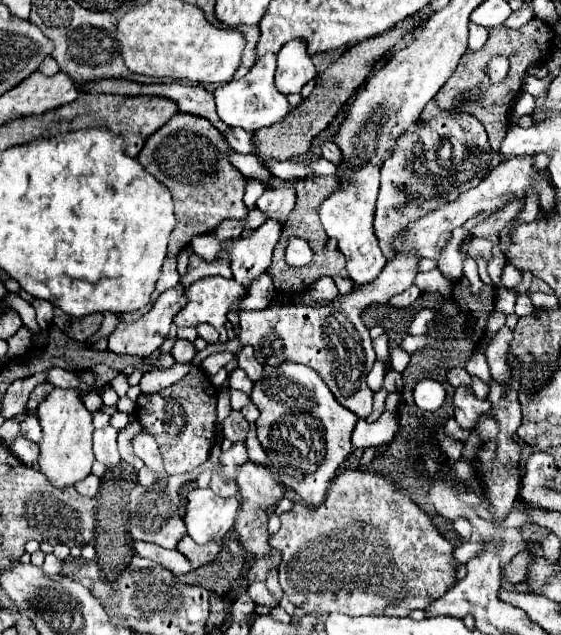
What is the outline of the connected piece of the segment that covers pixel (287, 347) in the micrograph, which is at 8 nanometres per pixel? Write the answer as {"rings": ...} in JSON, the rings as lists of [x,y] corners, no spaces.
{"rings":[[[396,255],[396,259],[390,259],[384,265],[382,273],[374,281],[366,285],[356,285],[348,295],[342,295],[322,307],[290,303],[290,305],[272,305],[262,311],[240,311],[238,337],[234,341],[209,344],[199,351],[189,364],[175,363],[168,371],[160,371],[160,369],[148,371],[140,379],[142,393],[158,393],[164,387],[170,387],[172,383],[182,379],[192,365],[199,366],[209,355],[223,351],[238,353],[244,345],[252,345],[256,359],[260,359],[260,363],[264,365],[266,363],[272,365],[272,361],[276,363],[290,361],[290,363],[302,363],[312,367],[328,385],[336,401],[364,419],[372,413],[374,391],[368,387],[366,375],[374,367],[376,353],[372,349],[372,339],[368,335],[366,325],[360,325],[360,313],[372,303],[380,303],[384,299],[390,299],[394,293],[406,291],[414,283],[416,265],[418,265],[416,257]]]}

